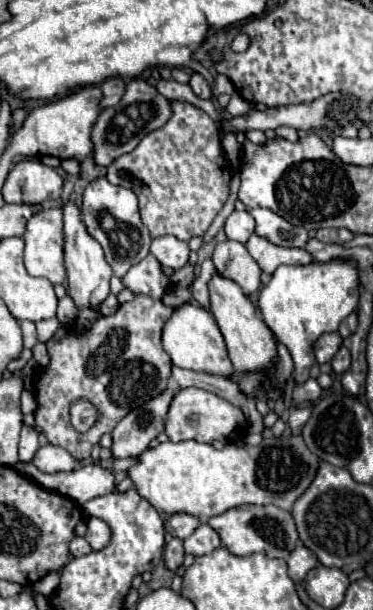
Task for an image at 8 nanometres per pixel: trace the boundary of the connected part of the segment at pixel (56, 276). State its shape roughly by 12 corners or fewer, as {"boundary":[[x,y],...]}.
{"boundary":[[63,210],[27,222],[27,272],[63,284]]}

